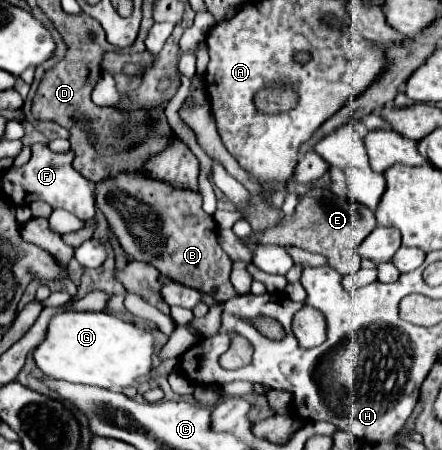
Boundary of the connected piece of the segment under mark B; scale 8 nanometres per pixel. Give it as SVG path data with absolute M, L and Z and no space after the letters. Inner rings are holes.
M122 172L116 178L96 182L96 206L106 216L120 246L132 260L152 264L160 274L184 286L210 294L216 302L236 296L230 284L232 260L218 244L218 226L202 210L202 198L194 192L174 190L140 176L138 172Z

